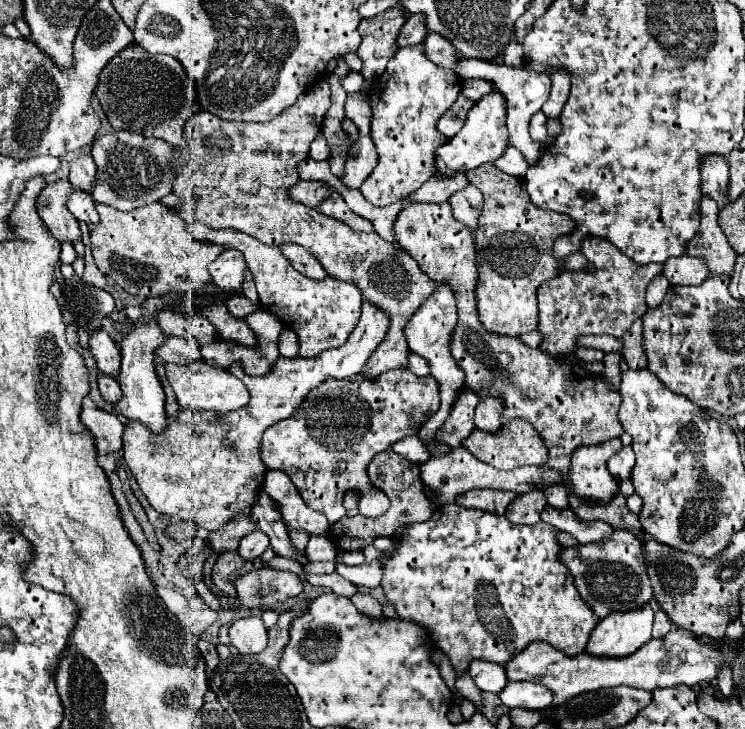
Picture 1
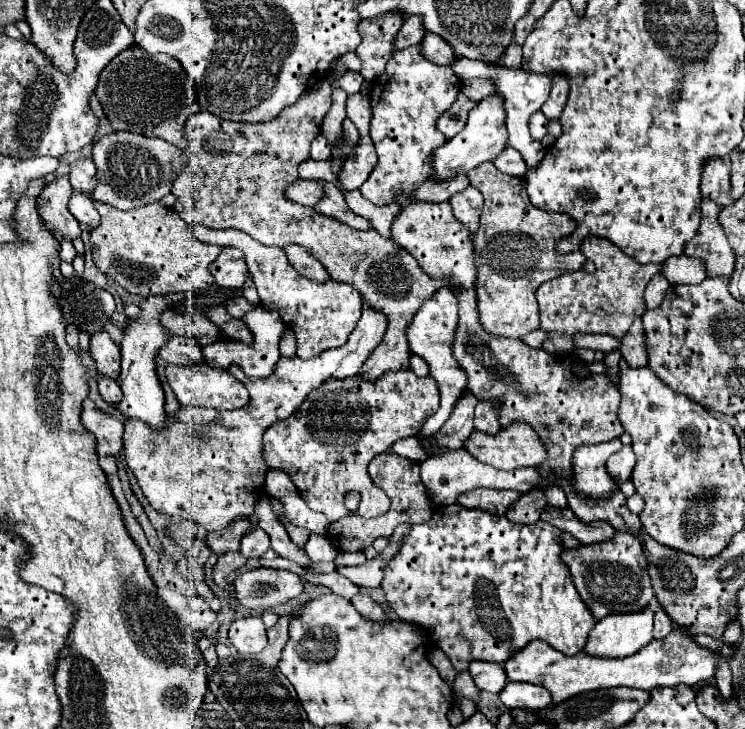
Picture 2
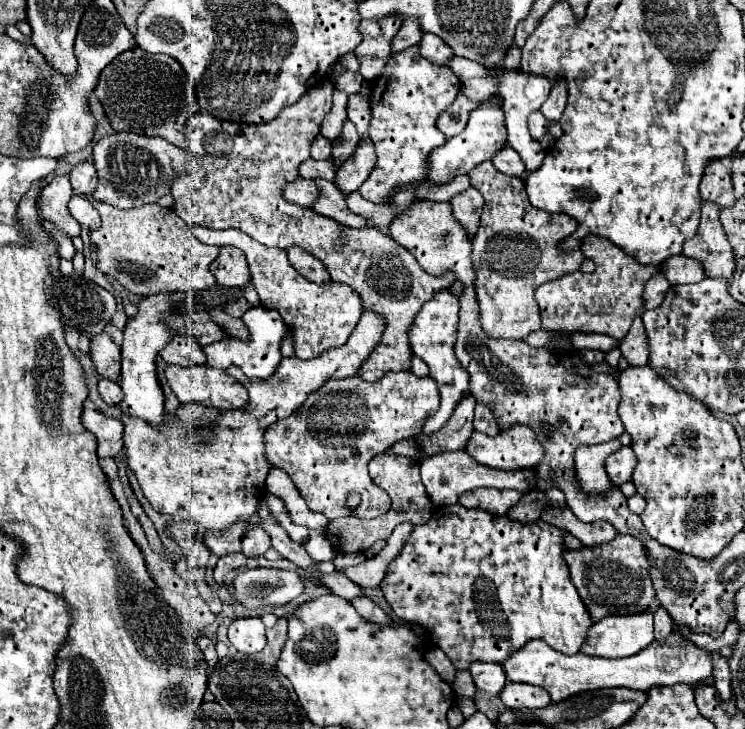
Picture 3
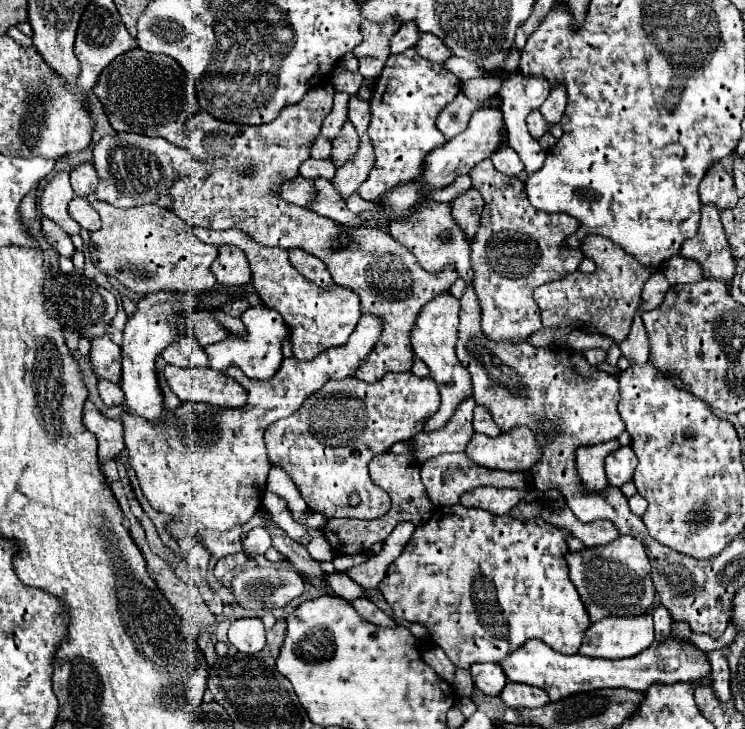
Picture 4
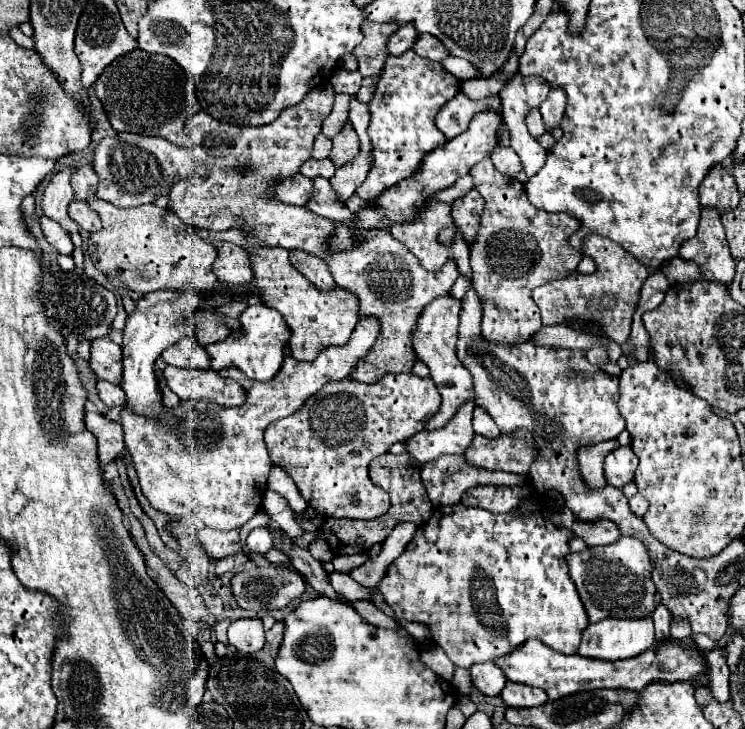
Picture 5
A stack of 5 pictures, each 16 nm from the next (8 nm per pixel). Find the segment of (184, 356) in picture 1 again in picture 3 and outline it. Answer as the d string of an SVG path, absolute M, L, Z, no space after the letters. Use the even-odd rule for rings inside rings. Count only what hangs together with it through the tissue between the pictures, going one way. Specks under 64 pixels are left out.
M178 336L174 338L160 356L166 360L166 364L176 366L206 366L206 354L202 346L196 342L194 336Z

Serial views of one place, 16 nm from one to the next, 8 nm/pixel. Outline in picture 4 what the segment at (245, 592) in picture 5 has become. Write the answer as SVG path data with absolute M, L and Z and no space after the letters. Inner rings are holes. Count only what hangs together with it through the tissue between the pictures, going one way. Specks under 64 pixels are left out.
M250 568L234 576L232 592L236 602L254 612L284 608L304 592L304 580L294 570Z

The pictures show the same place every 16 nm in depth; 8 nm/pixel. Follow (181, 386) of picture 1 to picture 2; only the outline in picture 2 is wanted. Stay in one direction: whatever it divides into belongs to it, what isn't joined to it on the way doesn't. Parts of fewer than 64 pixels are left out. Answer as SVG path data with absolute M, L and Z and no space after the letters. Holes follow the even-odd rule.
M168 364L166 378L182 406L204 406L204 408L216 408L220 412L226 412L248 404L248 390L244 388L244 384L240 384L240 380L236 380L226 370L210 368L208 364L196 364L196 366Z

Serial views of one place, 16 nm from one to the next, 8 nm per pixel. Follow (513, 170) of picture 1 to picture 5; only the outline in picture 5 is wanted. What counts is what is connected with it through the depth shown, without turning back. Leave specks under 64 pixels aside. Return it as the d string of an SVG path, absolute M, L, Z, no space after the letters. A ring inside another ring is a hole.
M496 146L490 154L494 166L504 174L504 176L516 176L518 172L522 172L520 168L520 158L512 152L512 148L504 148L504 146Z

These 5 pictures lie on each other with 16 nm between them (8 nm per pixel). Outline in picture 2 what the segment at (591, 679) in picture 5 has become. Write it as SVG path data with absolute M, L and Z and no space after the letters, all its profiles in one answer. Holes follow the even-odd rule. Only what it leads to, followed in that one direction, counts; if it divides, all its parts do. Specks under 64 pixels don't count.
M672 630L664 640L652 640L648 646L628 658L596 658L582 652L574 656L564 656L546 642L534 640L532 644L526 644L524 650L516 652L516 656L510 656L504 662L504 670L508 674L508 680L512 682L530 682L544 686L552 694L554 704L560 704L576 694L600 688L628 686L638 690L652 690L676 684L696 686L704 680L714 678L714 664L716 654L712 650L698 646L682 630Z

